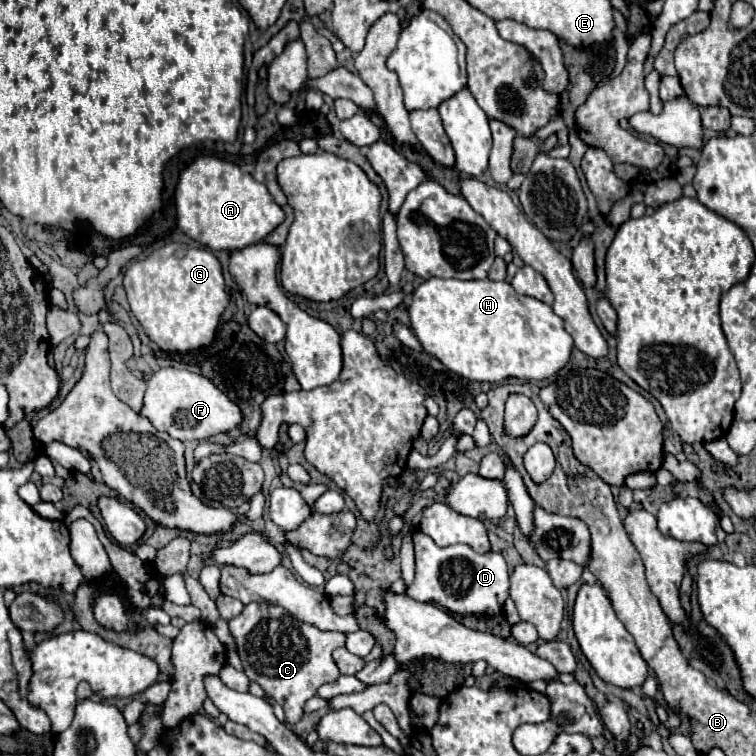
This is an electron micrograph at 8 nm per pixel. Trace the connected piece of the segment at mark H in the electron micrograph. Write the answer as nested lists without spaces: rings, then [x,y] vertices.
[[[429,278],[413,290],[407,312],[423,350],[467,380],[545,380],[567,364],[573,348],[573,338],[553,308],[519,296],[509,282]]]

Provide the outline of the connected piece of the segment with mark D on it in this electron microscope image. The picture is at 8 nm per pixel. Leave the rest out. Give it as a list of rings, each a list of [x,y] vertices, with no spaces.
[[[417,526],[411,528],[415,548],[415,582],[407,588],[407,594],[417,602],[433,602],[445,606],[453,614],[497,614],[503,602],[509,598],[509,576],[501,554],[487,552],[477,554],[471,546],[437,546],[427,534],[421,534]]]

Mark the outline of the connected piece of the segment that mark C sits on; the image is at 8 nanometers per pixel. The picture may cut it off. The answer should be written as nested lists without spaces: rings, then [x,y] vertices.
[[[269,602],[247,604],[243,612],[227,624],[245,674],[283,706],[287,724],[297,724],[303,716],[305,702],[313,698],[323,684],[335,682],[341,676],[331,658],[331,652],[345,644],[345,634],[341,632],[323,632],[311,624],[297,622],[285,608]]]

